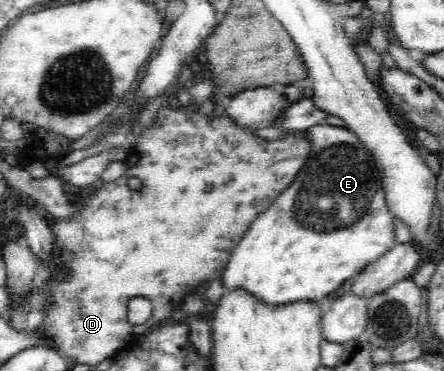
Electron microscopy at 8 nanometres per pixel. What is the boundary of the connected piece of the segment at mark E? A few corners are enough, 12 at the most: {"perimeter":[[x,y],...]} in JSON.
{"perimeter":[[305,129],[307,161],[221,275],[319,303],[393,249],[371,153]]}

